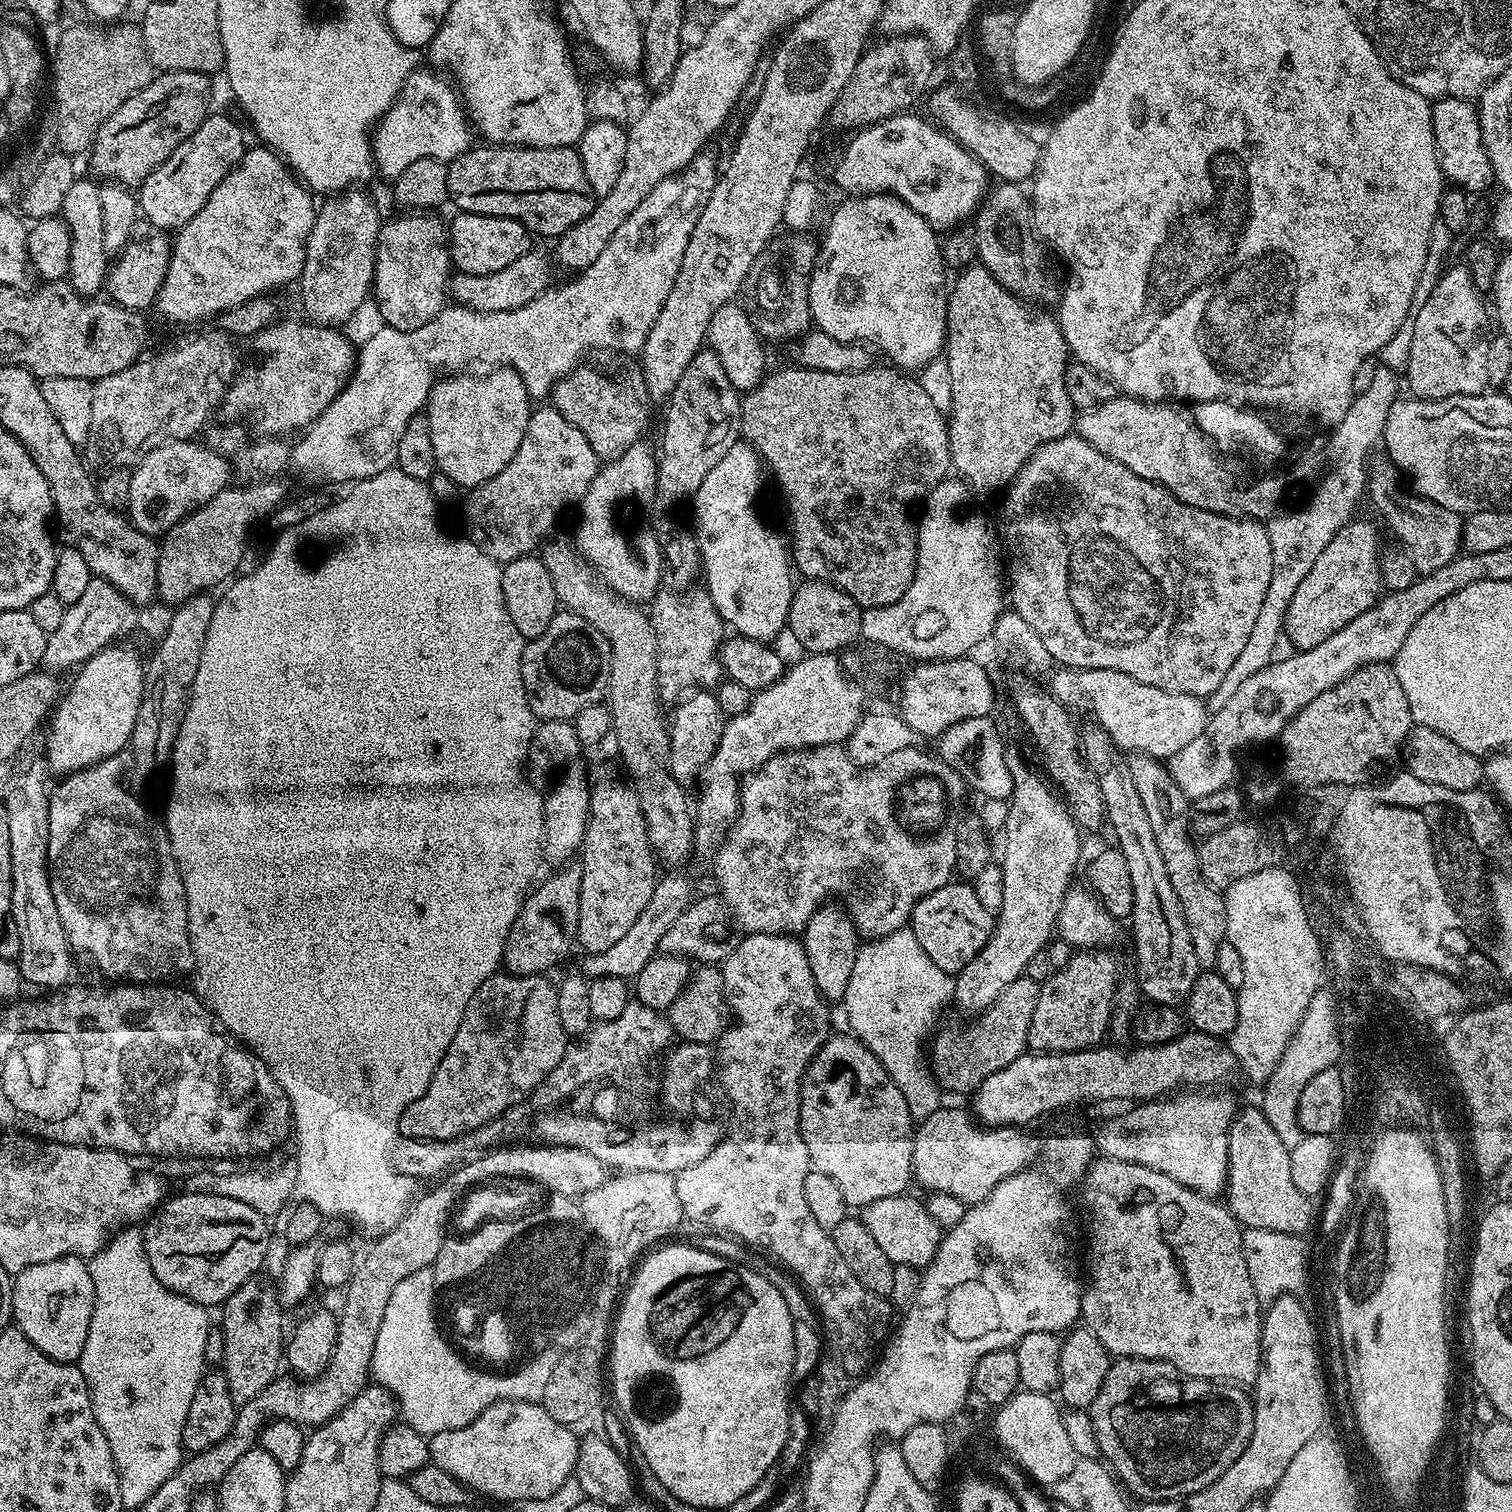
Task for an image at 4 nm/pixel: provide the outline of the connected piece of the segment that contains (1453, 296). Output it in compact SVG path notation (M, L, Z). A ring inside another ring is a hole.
M1451 268L1441 275L1434 290L1430 290L1430 298L1415 309L1411 321L1412 341L1406 377L1412 387L1411 395L1422 400L1479 396L1489 387L1487 358L1492 342L1488 332L1490 312L1485 297L1475 288L1474 279L1467 268Z

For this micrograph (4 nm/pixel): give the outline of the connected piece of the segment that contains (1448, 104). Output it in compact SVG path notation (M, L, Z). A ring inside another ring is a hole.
M1444 96L1432 104L1434 142L1440 155L1440 169L1449 185L1463 188L1469 194L1493 187L1494 177L1488 151L1482 138L1480 109L1472 100Z

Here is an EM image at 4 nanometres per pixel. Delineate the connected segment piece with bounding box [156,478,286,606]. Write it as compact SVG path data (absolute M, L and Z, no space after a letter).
M277 478L224 488L214 494L208 504L203 504L165 532L159 545L157 597L171 606L179 606L191 596L207 593L212 590L208 588L215 584L223 585L229 578L235 577L238 572L236 567L240 564L240 543L243 542L244 535L286 500L282 481L284 480Z

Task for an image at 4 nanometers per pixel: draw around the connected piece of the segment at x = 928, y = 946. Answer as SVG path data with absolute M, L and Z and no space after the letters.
M949 882L922 898L914 906L910 927L918 946L930 954L930 962L942 970L957 973L963 970L966 962L974 958L986 946L994 927L993 909L978 902L978 894L971 883Z

